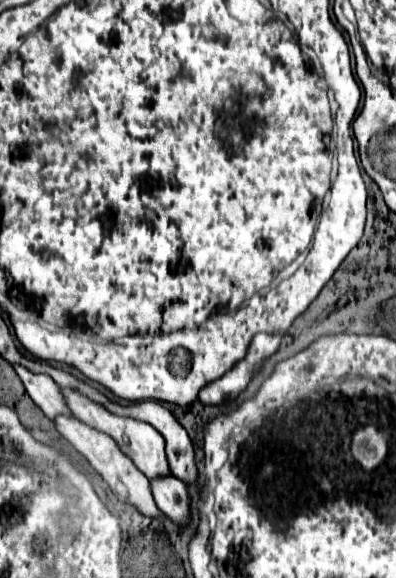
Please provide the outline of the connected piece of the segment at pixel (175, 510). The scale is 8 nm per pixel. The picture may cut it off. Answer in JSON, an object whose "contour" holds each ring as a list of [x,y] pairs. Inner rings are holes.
{"contour":[[[170,474],[170,476],[158,476],[158,478],[150,480],[150,488],[152,488],[152,496],[156,500],[156,506],[168,518],[186,526],[190,520],[186,484]]]}

